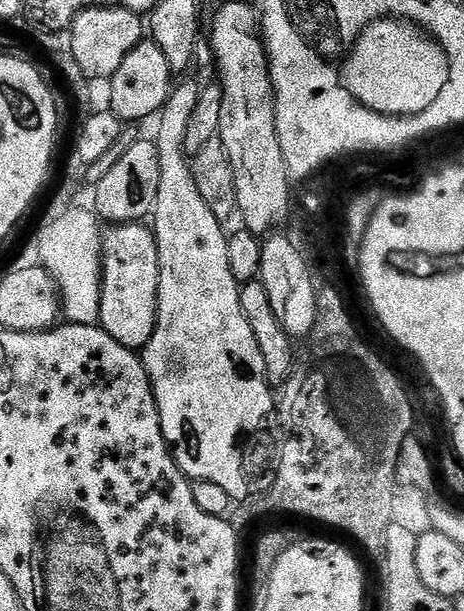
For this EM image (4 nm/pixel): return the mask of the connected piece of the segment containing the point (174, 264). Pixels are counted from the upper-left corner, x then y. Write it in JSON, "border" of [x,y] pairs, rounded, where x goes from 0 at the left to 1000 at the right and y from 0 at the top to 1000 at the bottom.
{"border":[[[427,134],[375,137],[334,198],[343,319],[325,350],[325,373],[338,388],[343,411],[338,527],[325,555],[302,573],[300,583],[330,635],[356,723],[364,727],[364,738],[392,774],[416,787],[444,787],[481,797],[494,813],[528,817],[528,792],[519,789],[504,723],[522,702],[539,702],[554,694],[554,682],[591,674],[593,643],[580,638],[584,625],[571,614],[558,561],[550,561],[541,529],[532,529],[532,516],[524,516],[524,502],[515,496],[515,463],[506,450],[498,450],[498,430],[489,424],[494,391],[487,376],[476,376],[476,362],[459,350],[461,337],[429,319],[412,257],[399,247],[403,201],[412,201],[412,187],[431,154]]]}

